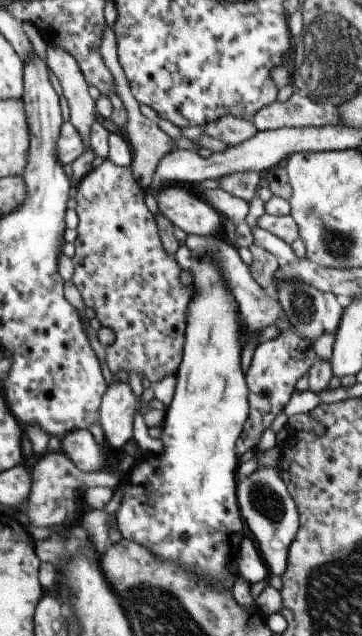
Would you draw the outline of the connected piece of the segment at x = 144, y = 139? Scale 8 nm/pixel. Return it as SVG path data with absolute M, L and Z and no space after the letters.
M106 24L102 30L101 43L99 46L101 54L101 60L106 65L106 68L110 71L112 78L114 79L118 98L122 103L122 106L126 112L127 122L126 127L126 138L128 138L128 146L131 150L131 163L130 170L134 180L145 190L152 180L153 172L155 171L156 165L160 162L160 159L173 151L175 148L175 140L166 135L157 125L155 120L150 120L144 117L138 111L137 100L132 96L128 81L125 79L122 67L117 61L117 46L115 36L112 30L108 29Z

